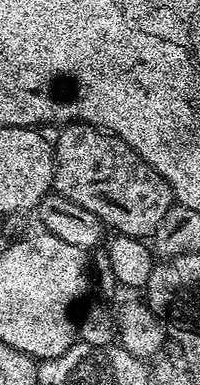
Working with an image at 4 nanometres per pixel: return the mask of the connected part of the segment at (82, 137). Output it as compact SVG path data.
M71 121L61 128L62 131L58 135L58 143L53 144L54 148L54 186L53 190L59 195L68 197L72 201L76 201L76 205L80 205L80 209L84 209L88 213L92 213L99 221L101 221L111 232L119 235L131 235L133 239L145 240L147 237L153 236L154 230L160 225L160 221L164 221L164 213L168 213L168 209L174 206L176 200L174 198L174 190L168 185L168 181L159 171L152 169L152 165L148 165L148 161L144 161L139 157L132 148L130 148L119 135L112 135L109 131L94 126L92 123L85 121Z

